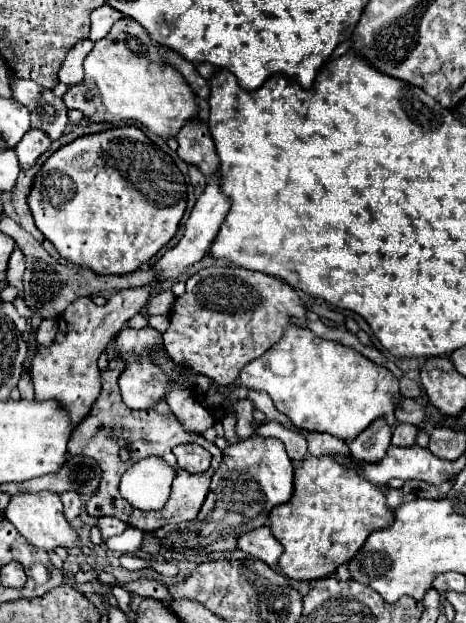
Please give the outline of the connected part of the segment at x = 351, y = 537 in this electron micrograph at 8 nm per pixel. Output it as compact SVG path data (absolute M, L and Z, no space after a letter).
M307 455L293 473L293 497L271 509L269 527L275 539L283 545L283 555L279 557L279 569L289 579L297 581L317 581L327 575L335 575L337 567L349 561L365 543L365 539L379 529L387 529L393 523L393 511L385 507L385 493L367 483L355 471L341 467L331 457Z

